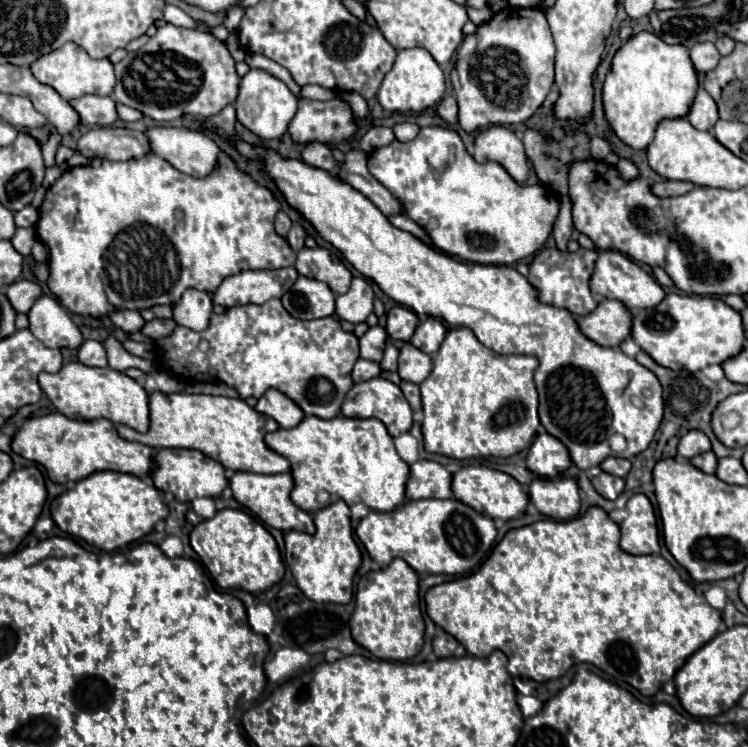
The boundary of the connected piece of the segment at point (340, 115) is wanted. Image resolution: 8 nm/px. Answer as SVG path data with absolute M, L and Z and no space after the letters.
M335 96L327 102L315 102L309 98L299 98L299 110L295 114L295 118L289 124L289 136L295 144L309 144L309 142L325 142L331 146L337 146L341 142L349 142L353 140L353 136L357 134L359 126L357 126L357 118L351 110L351 106L341 98Z

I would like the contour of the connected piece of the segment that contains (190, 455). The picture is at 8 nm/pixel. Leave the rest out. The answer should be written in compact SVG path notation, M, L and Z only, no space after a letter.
M173 448L157 450L153 456L153 462L155 464L151 468L151 480L155 488L163 492L171 492L179 502L191 502L193 498L199 498L199 496L215 498L227 486L225 468L197 450L173 450Z

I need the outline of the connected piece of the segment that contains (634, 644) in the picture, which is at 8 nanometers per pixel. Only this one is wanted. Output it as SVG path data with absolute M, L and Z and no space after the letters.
M589 506L585 514L575 516L571 520L541 520L541 522L533 522L529 526L509 530L505 534L505 538L491 550L489 558L481 564L481 568L477 572L429 588L425 594L425 608L427 608L427 616L437 626L441 626L445 632L449 632L453 638L457 638L469 654L489 656L489 652L501 650L509 658L507 670L511 676L525 676L535 682L545 682L545 680L563 676L573 664L589 662L589 664L595 664L597 668L601 668L603 672L607 672L609 676L613 676L615 680L631 684L643 696L653 696L655 692L659 692L663 688L663 684L673 680L675 672L681 668L681 664L697 648L701 648L701 644L709 642L719 632L719 626L721 626L721 612L717 608L713 608L701 594L697 594L691 584L681 580L677 570L663 556L659 556L659 554L633 556L633 554L623 552L619 546L619 526L599 506Z

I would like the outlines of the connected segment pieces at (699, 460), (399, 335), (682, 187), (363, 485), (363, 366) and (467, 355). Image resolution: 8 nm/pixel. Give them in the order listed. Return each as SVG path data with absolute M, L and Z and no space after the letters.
M713 450L703 452L701 456L695 456L695 458L691 460L691 464L697 466L699 470L703 470L705 474L715 474L715 472L717 472L717 456L715 456Z
M395 306L389 310L387 314L387 334L391 340L403 340L407 342L413 336L413 330L417 326L419 318L413 310L405 308L405 306Z
M667 180L667 182L653 184L651 188L653 188L653 192L657 196L665 198L665 196L683 196L683 194L691 192L693 190L693 184L691 182L671 182L671 180Z
M307 416L291 430L279 428L265 434L265 444L289 460L295 484L291 500L305 512L323 508L317 500L321 490L329 492L331 504L337 500L345 500L349 506L363 502L367 508L379 512L391 512L405 500L409 466L399 458L387 428L375 418L359 420L337 416L323 420L317 416Z
M359 358L355 362L355 368L353 368L353 382L365 382L365 380L371 380L371 378L377 378L381 374L381 366L377 362L371 362L371 360L365 360L365 358Z
M451 328L433 356L433 372L425 378L421 388L423 400L423 438L425 450L443 454L447 458L467 460L467 458L509 458L521 450L527 450L539 428L537 418L537 388L533 382L533 372L537 368L537 358L527 354L497 356L493 350L485 348L469 328Z

